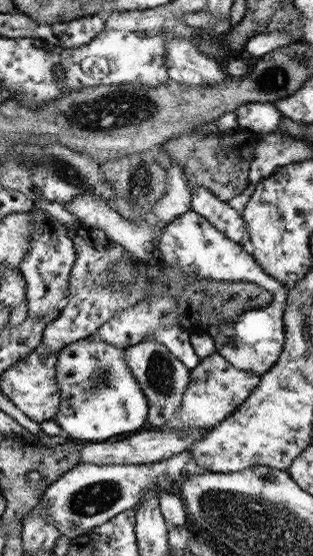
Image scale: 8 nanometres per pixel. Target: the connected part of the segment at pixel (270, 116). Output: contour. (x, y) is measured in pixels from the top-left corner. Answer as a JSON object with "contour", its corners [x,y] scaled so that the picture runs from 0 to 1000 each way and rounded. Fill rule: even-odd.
{"contour":[[[863,183],[776,185],[748,201],[770,230],[837,241],[885,234],[904,210],[901,203]]]}

